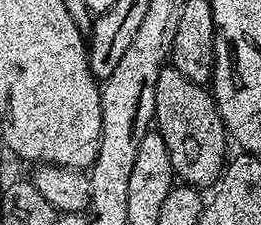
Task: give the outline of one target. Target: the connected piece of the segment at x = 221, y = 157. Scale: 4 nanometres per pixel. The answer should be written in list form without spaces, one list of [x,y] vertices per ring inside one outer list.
[[[172,66],[162,68],[159,82],[155,82],[155,131],[163,138],[171,158],[173,175],[178,181],[198,190],[216,185],[227,163],[225,124],[213,101],[213,93],[204,84],[183,78]]]

